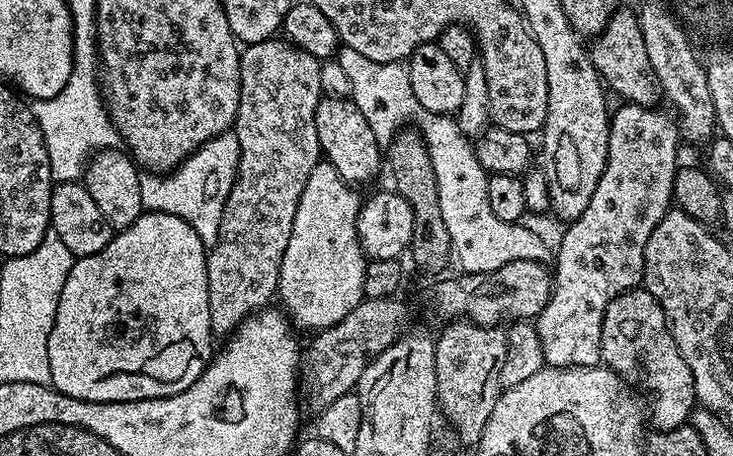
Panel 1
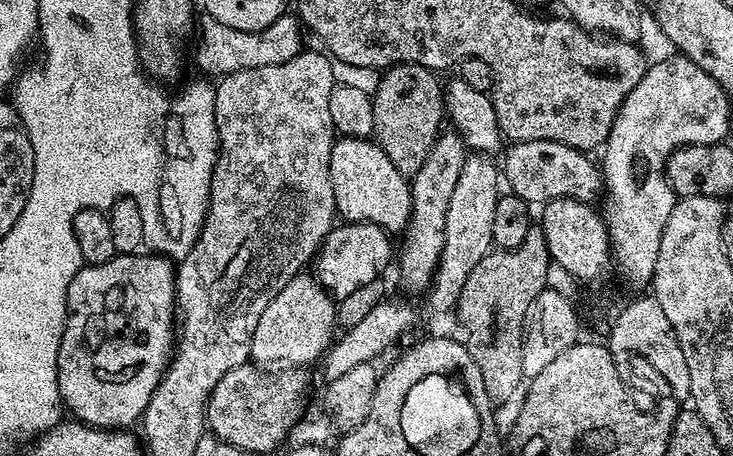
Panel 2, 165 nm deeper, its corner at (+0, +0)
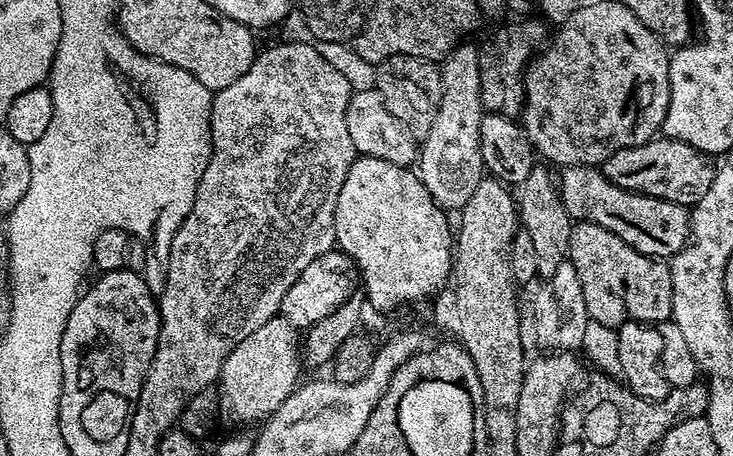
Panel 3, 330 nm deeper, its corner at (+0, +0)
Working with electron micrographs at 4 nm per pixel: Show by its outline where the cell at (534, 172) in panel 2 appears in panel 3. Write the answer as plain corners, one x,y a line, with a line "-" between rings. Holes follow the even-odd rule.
574,164
561,172
564,173
558,176
560,201
573,221
602,226
634,250
653,258
677,256
690,242
692,217
685,205
614,186
596,166

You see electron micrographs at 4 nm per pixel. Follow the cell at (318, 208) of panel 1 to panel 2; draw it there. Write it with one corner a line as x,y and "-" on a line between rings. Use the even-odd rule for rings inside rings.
311,275
295,276
262,310
262,318
258,318
258,326
254,326
251,359
260,366
308,366
311,360
319,361
333,343
332,331
337,331
336,304

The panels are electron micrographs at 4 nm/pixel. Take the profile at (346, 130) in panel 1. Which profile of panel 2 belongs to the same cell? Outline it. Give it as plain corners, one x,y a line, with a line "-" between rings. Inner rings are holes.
341,135
330,150
330,182
334,186
334,202
337,213
345,221
353,224
376,224
389,234
403,233
408,227
408,219
412,213
412,189
409,181
386,158
386,154
380,149
379,144
371,139

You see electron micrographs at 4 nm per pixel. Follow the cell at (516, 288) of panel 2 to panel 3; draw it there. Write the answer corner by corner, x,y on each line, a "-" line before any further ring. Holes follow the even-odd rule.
533,163
530,174
526,174
524,181
514,188
519,223
522,225
522,231
530,234
530,239
534,242
534,254
542,258
542,272
545,277
554,274
554,270
558,270
558,266
568,260
570,234
574,227
572,217
560,201
557,177
554,172
552,176
551,171
553,172
553,169
547,163

